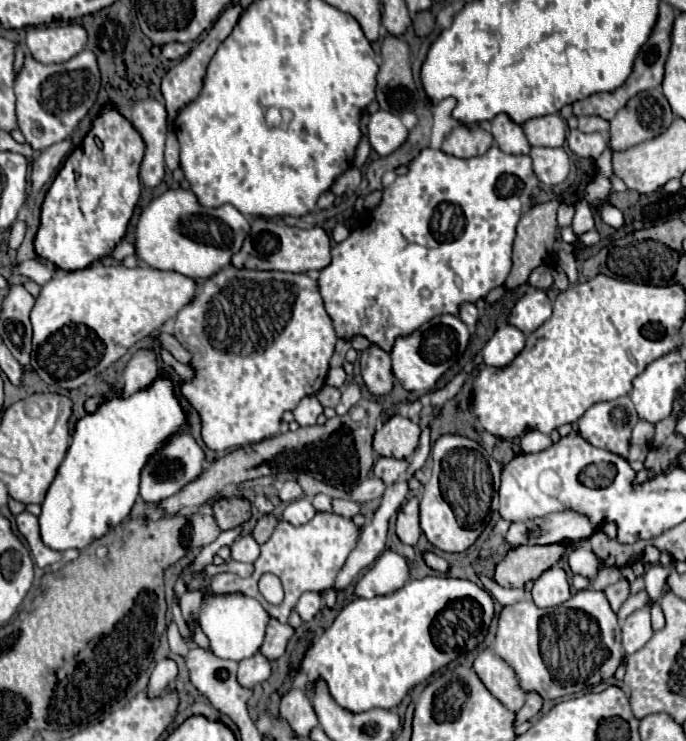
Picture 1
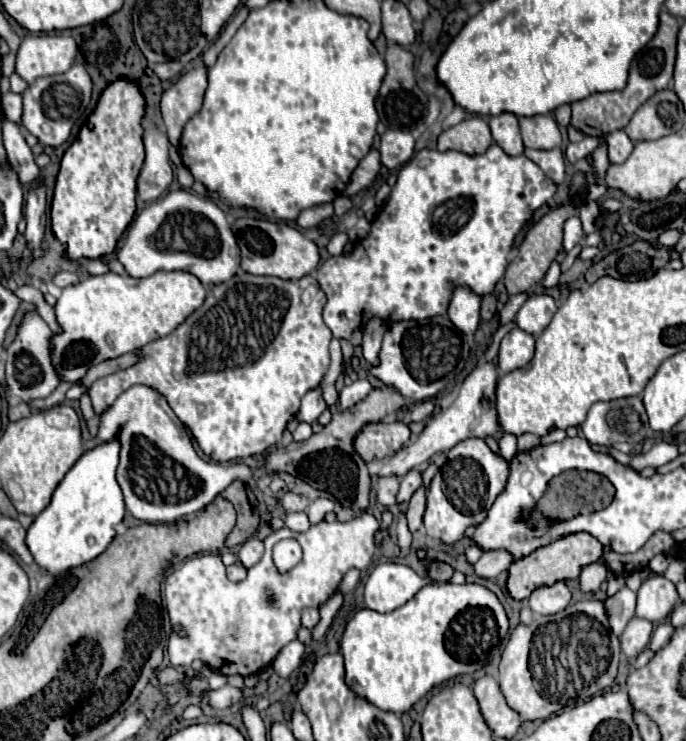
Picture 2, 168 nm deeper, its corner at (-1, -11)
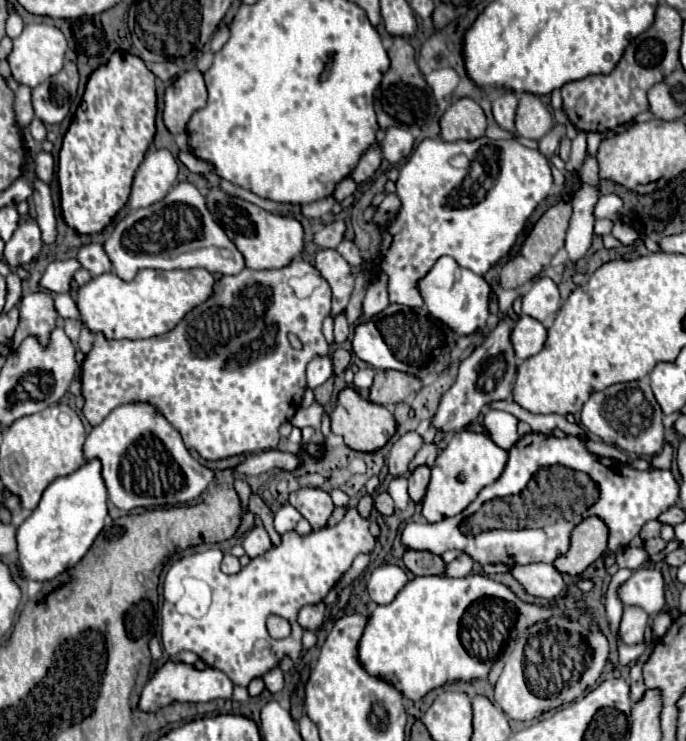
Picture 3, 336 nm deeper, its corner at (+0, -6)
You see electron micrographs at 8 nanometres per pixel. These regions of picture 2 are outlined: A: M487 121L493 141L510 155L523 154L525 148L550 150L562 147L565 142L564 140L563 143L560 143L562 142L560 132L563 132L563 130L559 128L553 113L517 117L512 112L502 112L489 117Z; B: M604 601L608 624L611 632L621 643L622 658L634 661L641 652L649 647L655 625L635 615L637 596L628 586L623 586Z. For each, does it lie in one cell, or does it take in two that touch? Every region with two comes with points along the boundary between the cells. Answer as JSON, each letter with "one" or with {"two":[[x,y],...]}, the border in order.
{"A":{"two":[[519,117],[518,127],[525,147]]},"B":{"two":[[635,615],[627,622],[619,638]]}}

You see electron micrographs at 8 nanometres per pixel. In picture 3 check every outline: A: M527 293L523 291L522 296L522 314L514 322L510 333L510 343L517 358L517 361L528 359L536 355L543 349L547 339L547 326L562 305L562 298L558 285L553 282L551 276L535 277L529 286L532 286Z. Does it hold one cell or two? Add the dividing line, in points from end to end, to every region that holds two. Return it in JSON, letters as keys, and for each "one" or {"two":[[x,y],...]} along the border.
{"A":{"two":[[522,314],[532,316],[546,327]]}}

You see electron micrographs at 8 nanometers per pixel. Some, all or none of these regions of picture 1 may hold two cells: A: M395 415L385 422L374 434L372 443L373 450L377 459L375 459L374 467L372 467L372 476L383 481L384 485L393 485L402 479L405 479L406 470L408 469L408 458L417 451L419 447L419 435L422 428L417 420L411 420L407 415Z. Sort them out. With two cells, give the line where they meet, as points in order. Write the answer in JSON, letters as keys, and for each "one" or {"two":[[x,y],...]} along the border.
{"A":{"two":[[377,457],[386,456],[406,460]]}}

